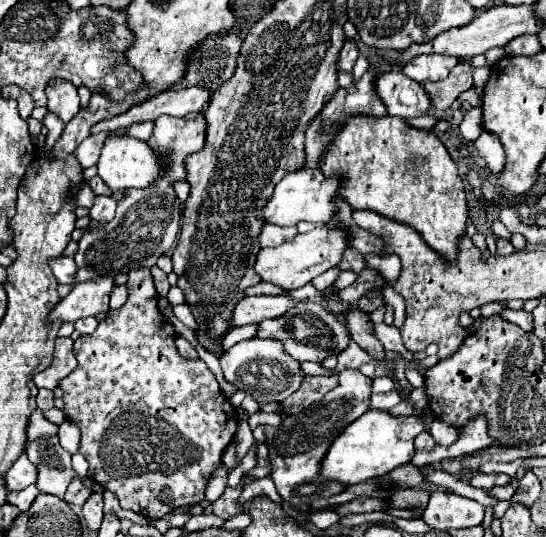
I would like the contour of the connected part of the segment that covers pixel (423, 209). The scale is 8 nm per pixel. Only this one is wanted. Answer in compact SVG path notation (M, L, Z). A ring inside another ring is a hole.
M389 115L385 119L353 117L345 123L337 139L329 145L329 151L325 153L325 159L321 163L321 171L327 177L343 177L337 195L345 199L353 209L369 209L379 215L385 215L387 219L405 223L417 233L421 233L423 241L433 247L433 251L437 251L449 265L457 261L457 243L465 235L469 225L469 215L465 217L465 189L459 177L457 163L451 159L445 145L433 131L413 129L403 119Z

